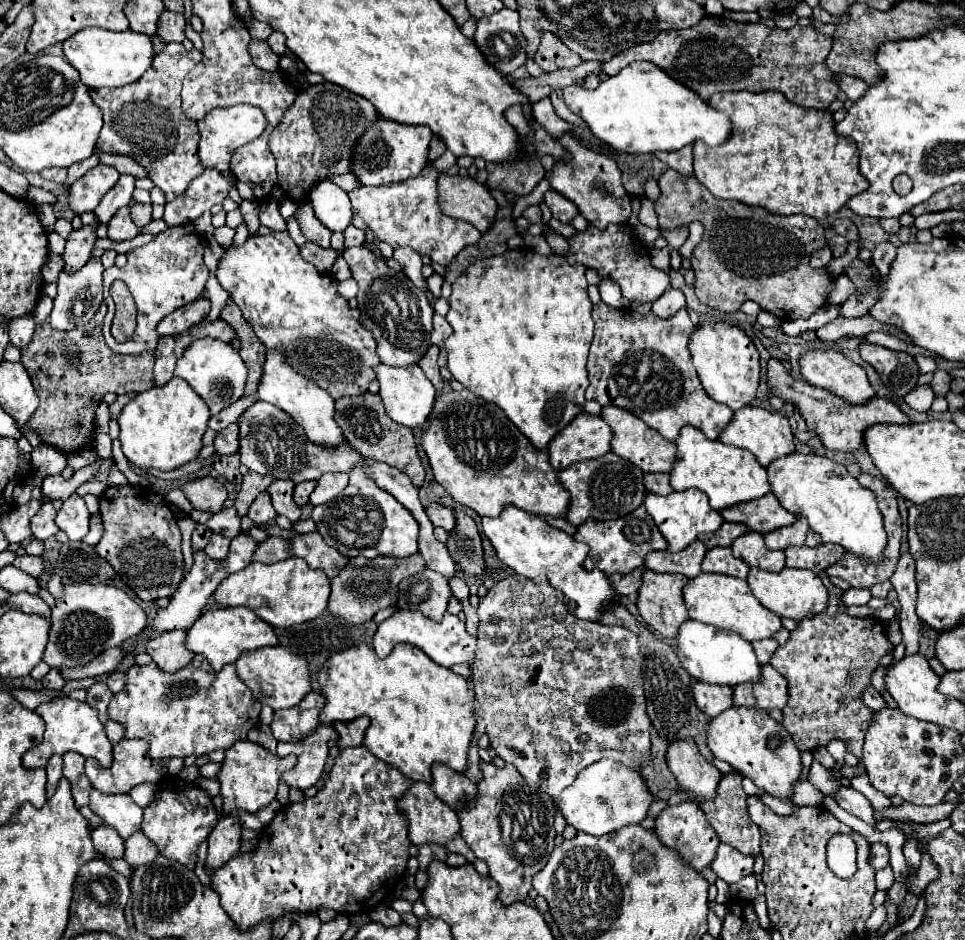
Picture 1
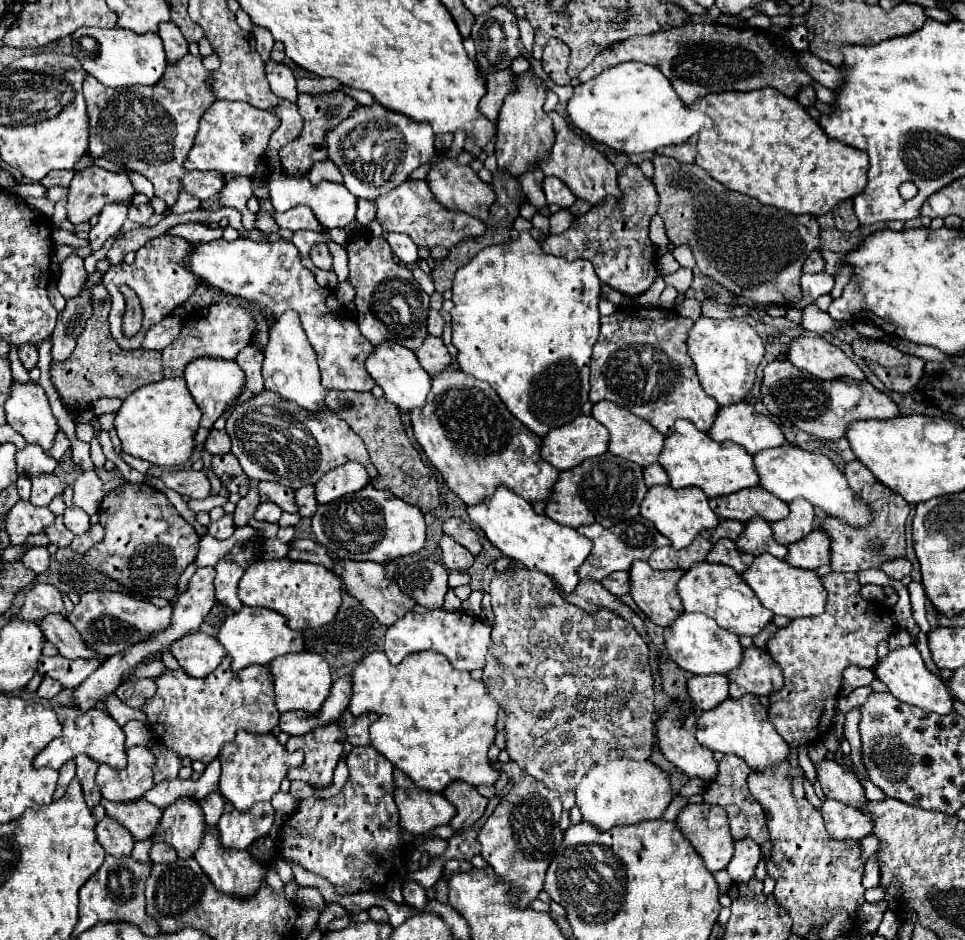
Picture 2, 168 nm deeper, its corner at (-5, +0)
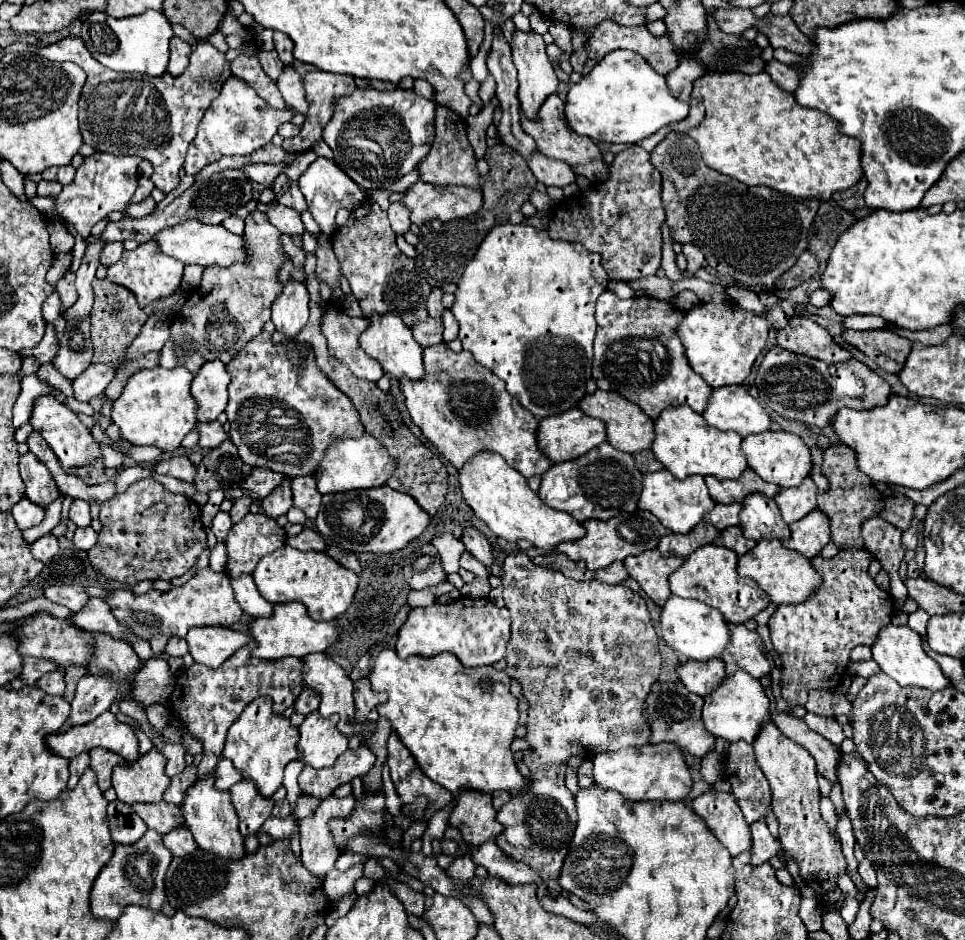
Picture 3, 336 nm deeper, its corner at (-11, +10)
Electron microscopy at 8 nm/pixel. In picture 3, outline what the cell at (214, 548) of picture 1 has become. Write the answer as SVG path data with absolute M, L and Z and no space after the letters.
M241 575L237 579L231 579L231 587L235 591L235 601L239 603L239 607L245 615L249 615L253 619L273 615L273 605L259 595L251 575Z

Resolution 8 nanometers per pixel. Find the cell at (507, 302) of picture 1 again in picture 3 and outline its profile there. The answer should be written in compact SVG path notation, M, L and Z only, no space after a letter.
M497 225L491 229L491 233L485 237L485 241L479 245L473 261L465 267L459 283L457 283L457 291L455 291L455 303L451 307L451 313L455 315L455 319L459 321L459 339L463 343L463 349L467 349L477 363L481 363L483 367L491 369L499 379L503 379L507 383L507 391L513 393L519 403L531 411L537 419L545 419L551 415L559 415L565 409L573 409L577 407L579 399L585 395L585 383L587 379L591 379L591 361L593 361L593 339L595 339L595 301L597 297L605 291L609 279L605 275L605 269L601 267L601 255L599 253L591 253L587 251L581 243L569 243L569 241L555 241L547 235L547 231L543 229L535 229L531 225Z

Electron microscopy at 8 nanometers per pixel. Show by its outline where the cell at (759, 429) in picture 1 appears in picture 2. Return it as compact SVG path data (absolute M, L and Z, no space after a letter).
M745 401L719 407L715 423L709 429L709 437L719 443L733 441L745 447L751 455L763 449L781 447L785 443L783 429L775 425L767 415L757 413L753 405Z

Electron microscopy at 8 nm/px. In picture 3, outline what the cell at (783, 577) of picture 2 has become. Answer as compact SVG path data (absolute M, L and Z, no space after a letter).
M761 539L755 545L755 549L741 555L737 563L739 563L737 573L741 577L753 579L771 597L771 603L775 603L775 605L805 601L821 583L821 577L809 563L809 559L797 551L785 549L779 539Z

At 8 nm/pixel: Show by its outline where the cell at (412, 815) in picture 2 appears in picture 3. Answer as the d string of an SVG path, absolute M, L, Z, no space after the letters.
M391 731L389 735L387 751L389 751L387 765L391 771L391 779L403 803L411 803L417 797L429 797L429 809L425 811L425 819L429 819L433 813L451 803L451 793L447 793L447 789L443 789L429 777L425 777L415 757L399 741L395 731Z

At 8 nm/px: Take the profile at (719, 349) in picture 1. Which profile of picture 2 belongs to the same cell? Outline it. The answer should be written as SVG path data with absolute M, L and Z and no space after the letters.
M701 315L689 333L687 345L701 387L709 397L719 405L733 405L749 395L757 377L755 371L765 355L763 341L751 325L741 319L709 319Z

